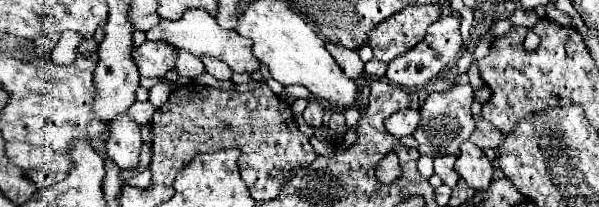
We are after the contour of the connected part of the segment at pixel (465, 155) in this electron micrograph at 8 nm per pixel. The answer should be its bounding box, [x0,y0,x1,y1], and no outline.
[455,142,495,190]

